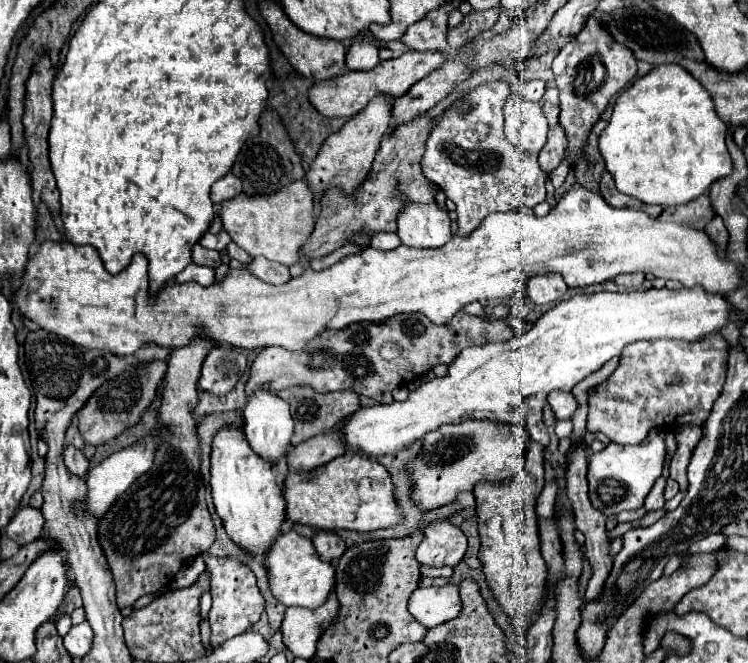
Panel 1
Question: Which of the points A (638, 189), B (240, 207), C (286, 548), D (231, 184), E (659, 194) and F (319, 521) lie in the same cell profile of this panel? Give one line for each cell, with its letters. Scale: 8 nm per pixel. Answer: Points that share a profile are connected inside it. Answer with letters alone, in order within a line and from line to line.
A E
B
C
D
F

